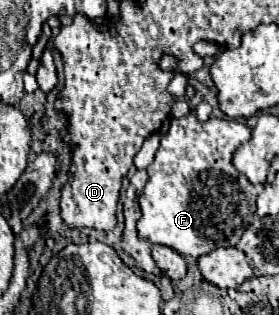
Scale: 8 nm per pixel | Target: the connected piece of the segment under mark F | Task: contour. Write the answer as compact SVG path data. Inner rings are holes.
M194 111L180 119L174 119L168 133L162 135L154 163L148 167L148 183L140 195L142 219L138 221L138 235L148 239L150 243L178 249L178 253L182 253L184 257L190 255L194 259L218 247L234 247L246 227L252 223L256 211L254 185L232 165L234 151L248 139L250 127L238 121L210 117L208 121L200 123Z

